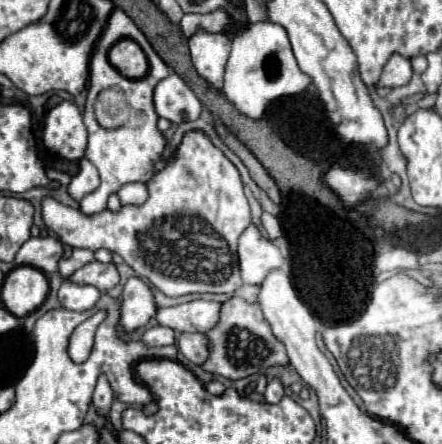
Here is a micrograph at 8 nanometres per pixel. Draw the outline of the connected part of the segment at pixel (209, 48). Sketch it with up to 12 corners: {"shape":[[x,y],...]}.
{"shape":[[202,27],[188,39],[194,69],[222,89],[230,43]]}

